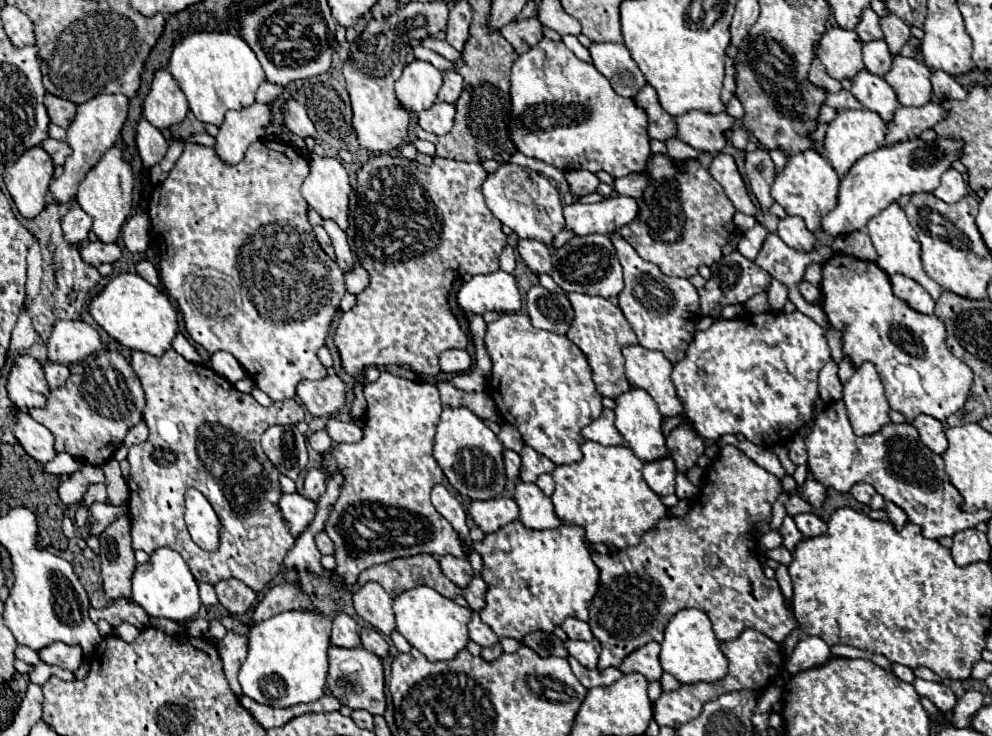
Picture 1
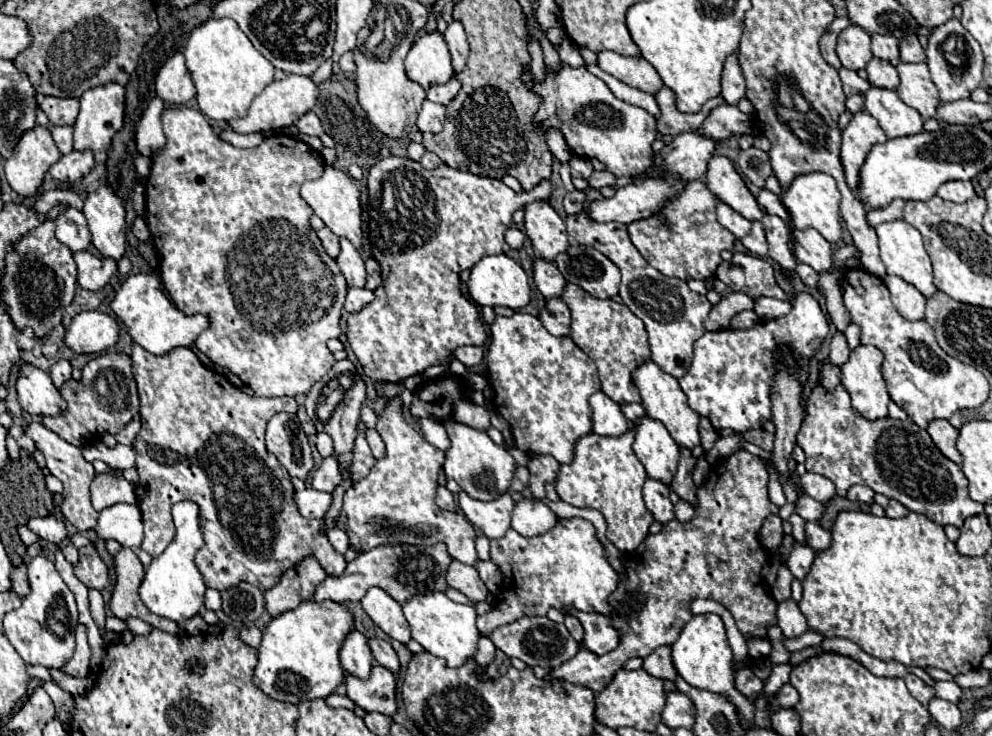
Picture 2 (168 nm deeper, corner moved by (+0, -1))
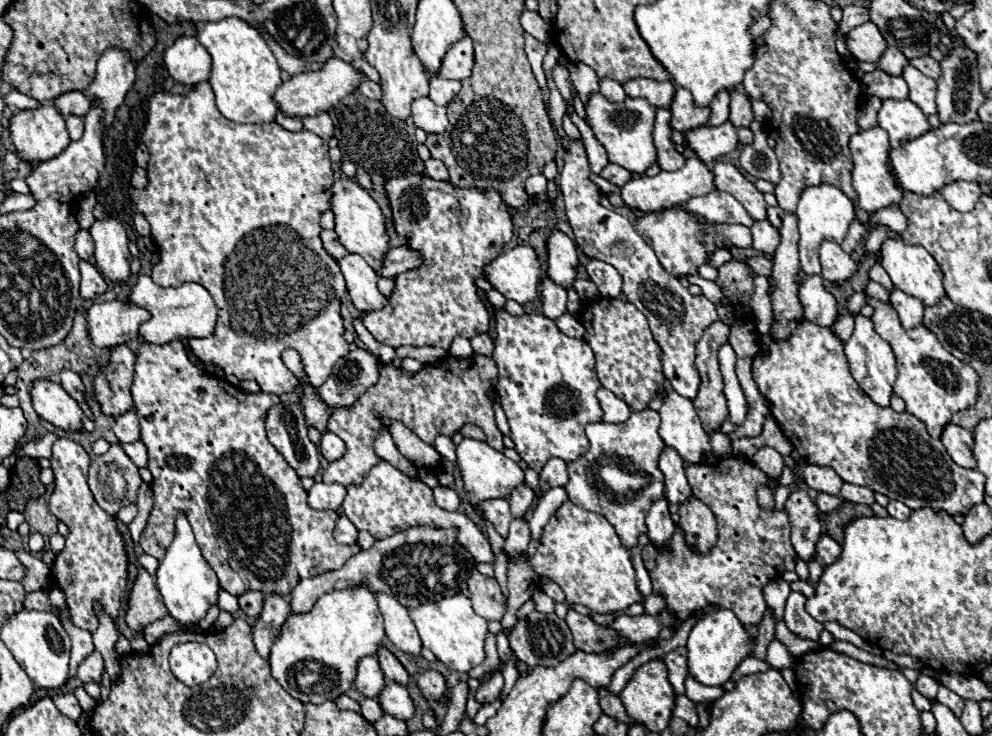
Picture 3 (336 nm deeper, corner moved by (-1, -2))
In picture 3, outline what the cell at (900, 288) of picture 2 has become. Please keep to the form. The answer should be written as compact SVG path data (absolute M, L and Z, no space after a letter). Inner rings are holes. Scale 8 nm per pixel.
M892 289L890 291L890 303L892 307L896 309L900 321L902 321L902 327L904 329L912 329L916 327L918 323L922 323L922 315L924 315L924 303L912 295L906 295L904 291L900 289Z

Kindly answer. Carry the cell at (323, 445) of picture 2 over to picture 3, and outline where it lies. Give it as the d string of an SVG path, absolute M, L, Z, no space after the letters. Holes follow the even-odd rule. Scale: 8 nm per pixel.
M324 431L324 433L322 433L320 453L324 455L326 461L336 461L336 459L340 459L340 457L344 455L344 451L346 451L346 445L344 445L344 441L342 441L338 435L334 435L334 433L330 433L330 431Z

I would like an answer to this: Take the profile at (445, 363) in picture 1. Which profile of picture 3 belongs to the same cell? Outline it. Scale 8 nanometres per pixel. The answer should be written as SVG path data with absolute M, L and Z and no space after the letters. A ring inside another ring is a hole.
M488 333L472 337L470 345L472 345L472 349L474 349L476 355L492 355L492 351L494 351L494 343L492 343L492 339L490 339Z

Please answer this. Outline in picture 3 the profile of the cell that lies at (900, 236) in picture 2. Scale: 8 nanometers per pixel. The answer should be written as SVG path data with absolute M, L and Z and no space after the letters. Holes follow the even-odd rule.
M888 237L882 243L882 267L886 269L886 273L890 275L892 283L902 289L904 293L918 297L924 305L934 305L942 295L944 295L944 287L942 287L942 271L938 267L938 263L934 261L934 257L920 245L908 245L902 241L902 237Z

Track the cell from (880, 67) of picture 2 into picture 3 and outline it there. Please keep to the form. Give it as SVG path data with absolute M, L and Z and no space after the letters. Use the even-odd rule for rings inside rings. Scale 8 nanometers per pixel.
M878 67L872 73L864 75L862 89L868 95L876 95L880 99L908 99L908 85L904 77L888 75Z

